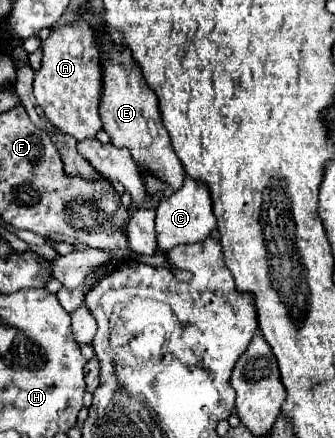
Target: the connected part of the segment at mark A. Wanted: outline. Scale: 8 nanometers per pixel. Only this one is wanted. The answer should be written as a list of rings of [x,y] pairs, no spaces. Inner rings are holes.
[[[76,20],[68,26],[58,26],[42,42],[44,58],[42,68],[34,78],[34,96],[42,106],[48,122],[76,140],[96,138],[102,130],[98,116],[100,92],[102,92],[102,68],[100,50],[94,42],[94,32],[86,20]]]

